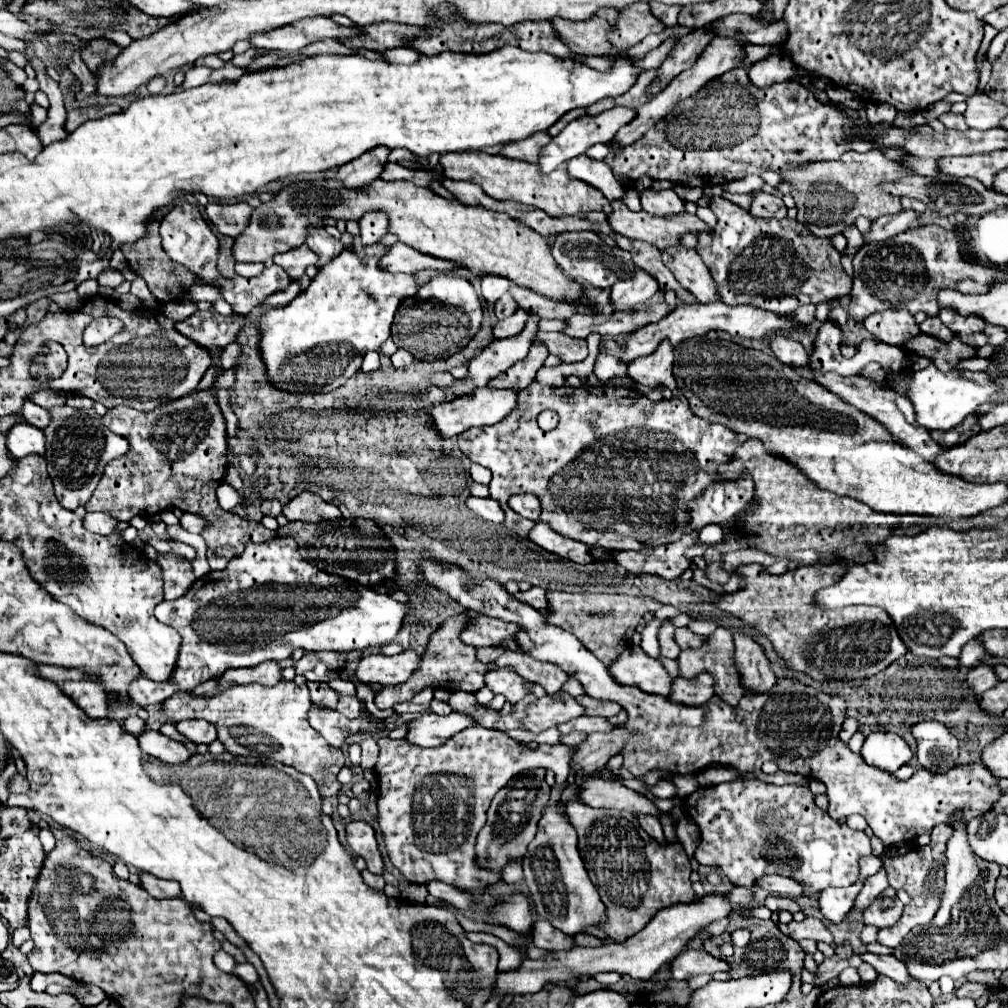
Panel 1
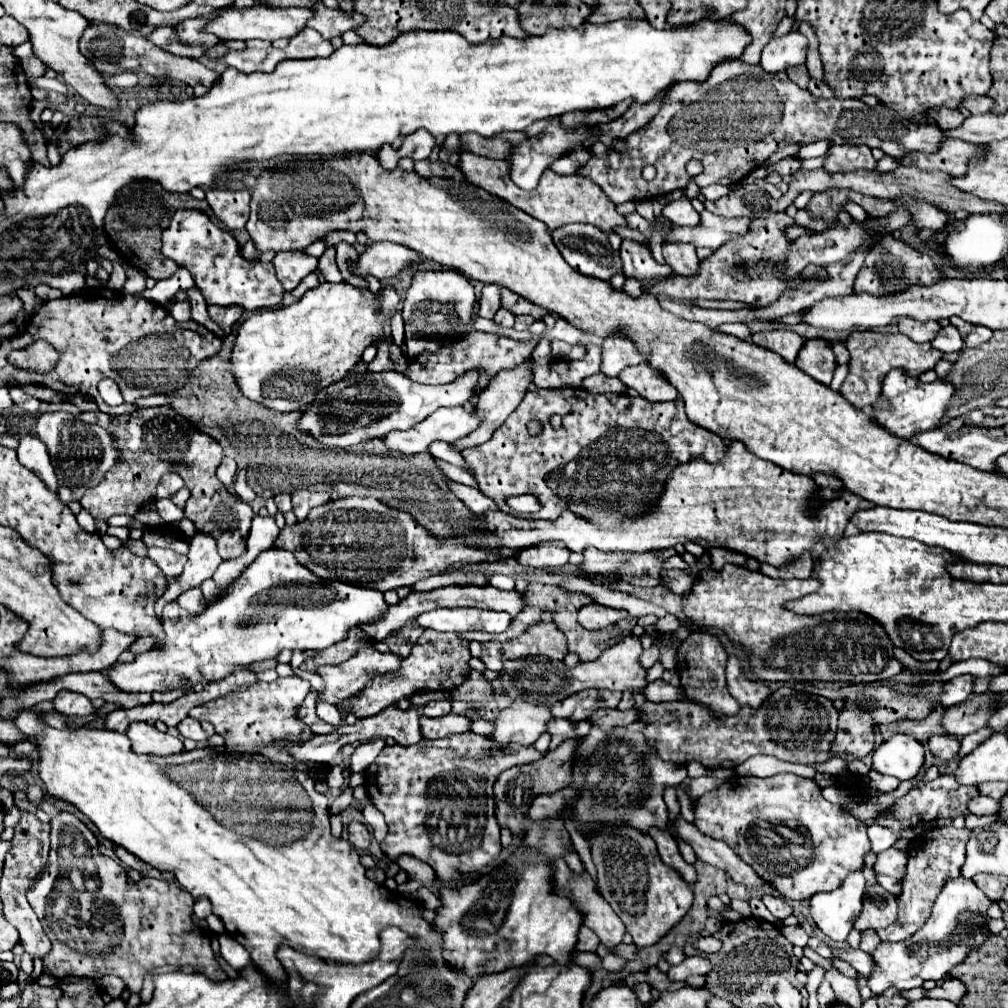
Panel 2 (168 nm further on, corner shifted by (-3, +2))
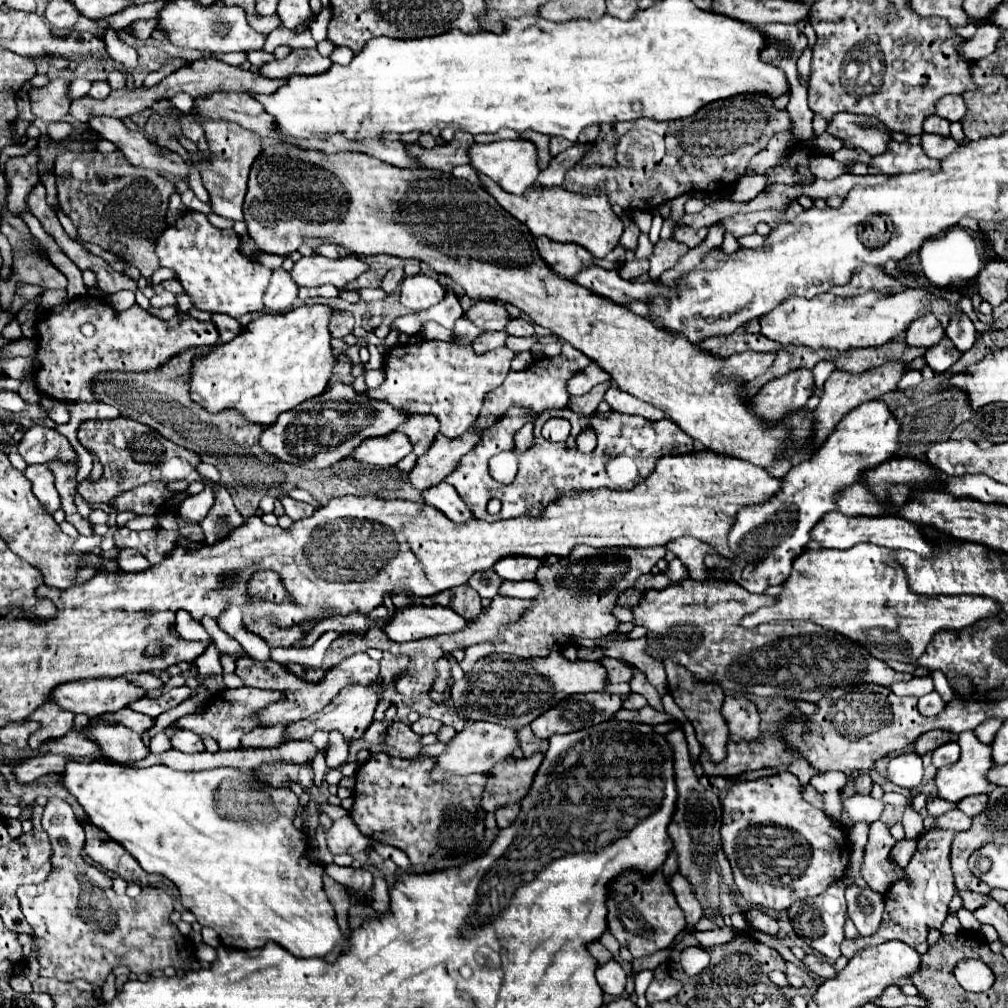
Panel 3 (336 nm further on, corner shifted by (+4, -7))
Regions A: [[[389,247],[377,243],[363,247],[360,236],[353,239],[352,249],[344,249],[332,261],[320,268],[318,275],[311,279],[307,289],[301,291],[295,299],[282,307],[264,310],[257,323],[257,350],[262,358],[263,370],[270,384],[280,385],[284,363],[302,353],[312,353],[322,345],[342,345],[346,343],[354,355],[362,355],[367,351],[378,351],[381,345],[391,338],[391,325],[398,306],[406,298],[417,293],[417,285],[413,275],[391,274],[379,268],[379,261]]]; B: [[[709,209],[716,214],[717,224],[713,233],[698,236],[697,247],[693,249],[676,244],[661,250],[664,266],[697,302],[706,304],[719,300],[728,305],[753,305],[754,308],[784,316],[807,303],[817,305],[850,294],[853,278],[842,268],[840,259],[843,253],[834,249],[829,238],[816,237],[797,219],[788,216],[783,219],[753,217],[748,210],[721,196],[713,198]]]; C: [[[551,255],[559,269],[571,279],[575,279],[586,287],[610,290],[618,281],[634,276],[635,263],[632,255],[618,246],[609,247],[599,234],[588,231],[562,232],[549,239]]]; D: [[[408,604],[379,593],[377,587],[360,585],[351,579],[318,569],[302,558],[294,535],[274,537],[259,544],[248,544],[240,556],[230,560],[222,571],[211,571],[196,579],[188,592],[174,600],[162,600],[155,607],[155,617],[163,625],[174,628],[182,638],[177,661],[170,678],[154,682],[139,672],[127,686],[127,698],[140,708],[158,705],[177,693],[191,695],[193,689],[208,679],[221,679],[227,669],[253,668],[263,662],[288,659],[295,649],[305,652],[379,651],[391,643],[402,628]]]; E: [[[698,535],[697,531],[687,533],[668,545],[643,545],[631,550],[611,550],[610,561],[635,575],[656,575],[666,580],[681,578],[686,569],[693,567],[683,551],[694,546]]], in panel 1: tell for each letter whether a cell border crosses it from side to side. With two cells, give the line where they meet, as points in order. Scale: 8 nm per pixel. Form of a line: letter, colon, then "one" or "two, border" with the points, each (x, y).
A: one
B: two, border (695, 248), (695, 251), (713, 279), (714, 288), (719, 299)
C: one
D: one
E: one

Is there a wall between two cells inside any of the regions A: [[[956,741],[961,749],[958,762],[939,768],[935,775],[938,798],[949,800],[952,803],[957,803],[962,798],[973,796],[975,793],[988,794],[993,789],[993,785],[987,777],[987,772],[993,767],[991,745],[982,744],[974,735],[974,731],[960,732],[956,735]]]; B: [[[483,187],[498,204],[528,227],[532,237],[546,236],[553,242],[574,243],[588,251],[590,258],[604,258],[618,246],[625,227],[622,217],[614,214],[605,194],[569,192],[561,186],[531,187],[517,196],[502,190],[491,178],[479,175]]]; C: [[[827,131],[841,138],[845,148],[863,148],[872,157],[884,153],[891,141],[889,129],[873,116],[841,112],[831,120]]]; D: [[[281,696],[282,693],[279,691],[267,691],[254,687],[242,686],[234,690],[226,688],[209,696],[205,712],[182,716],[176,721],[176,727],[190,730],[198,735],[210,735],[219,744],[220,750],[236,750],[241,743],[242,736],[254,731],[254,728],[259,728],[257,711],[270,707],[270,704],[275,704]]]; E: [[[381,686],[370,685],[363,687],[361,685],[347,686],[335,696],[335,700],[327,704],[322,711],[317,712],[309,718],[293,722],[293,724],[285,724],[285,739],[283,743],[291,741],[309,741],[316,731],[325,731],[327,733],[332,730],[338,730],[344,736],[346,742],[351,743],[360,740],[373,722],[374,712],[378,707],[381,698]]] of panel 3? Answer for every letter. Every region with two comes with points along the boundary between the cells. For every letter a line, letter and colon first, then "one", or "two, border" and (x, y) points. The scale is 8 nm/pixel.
A: one
B: one
C: one
D: one
E: one

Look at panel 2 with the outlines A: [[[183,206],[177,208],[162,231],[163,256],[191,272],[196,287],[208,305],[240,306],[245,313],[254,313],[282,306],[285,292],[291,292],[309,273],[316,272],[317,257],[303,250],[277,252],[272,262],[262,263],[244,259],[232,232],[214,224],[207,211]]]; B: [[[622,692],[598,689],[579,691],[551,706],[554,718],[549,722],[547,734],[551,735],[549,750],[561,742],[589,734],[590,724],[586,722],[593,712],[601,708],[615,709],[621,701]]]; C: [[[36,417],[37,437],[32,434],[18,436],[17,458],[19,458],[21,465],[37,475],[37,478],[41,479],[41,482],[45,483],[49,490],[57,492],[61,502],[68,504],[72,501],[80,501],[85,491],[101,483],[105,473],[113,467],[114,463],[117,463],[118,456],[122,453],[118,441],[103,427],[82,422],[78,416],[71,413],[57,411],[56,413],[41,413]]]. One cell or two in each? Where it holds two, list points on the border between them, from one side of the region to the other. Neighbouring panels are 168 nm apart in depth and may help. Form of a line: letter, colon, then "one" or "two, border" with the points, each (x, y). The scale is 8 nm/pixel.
A: two, border (272, 262), (276, 277), (285, 291)
B: two, border (554, 718), (562, 717), (570, 721), (585, 720)
C: two, border (38, 436), (46, 447), (54, 469), (57, 481), (56, 491)

